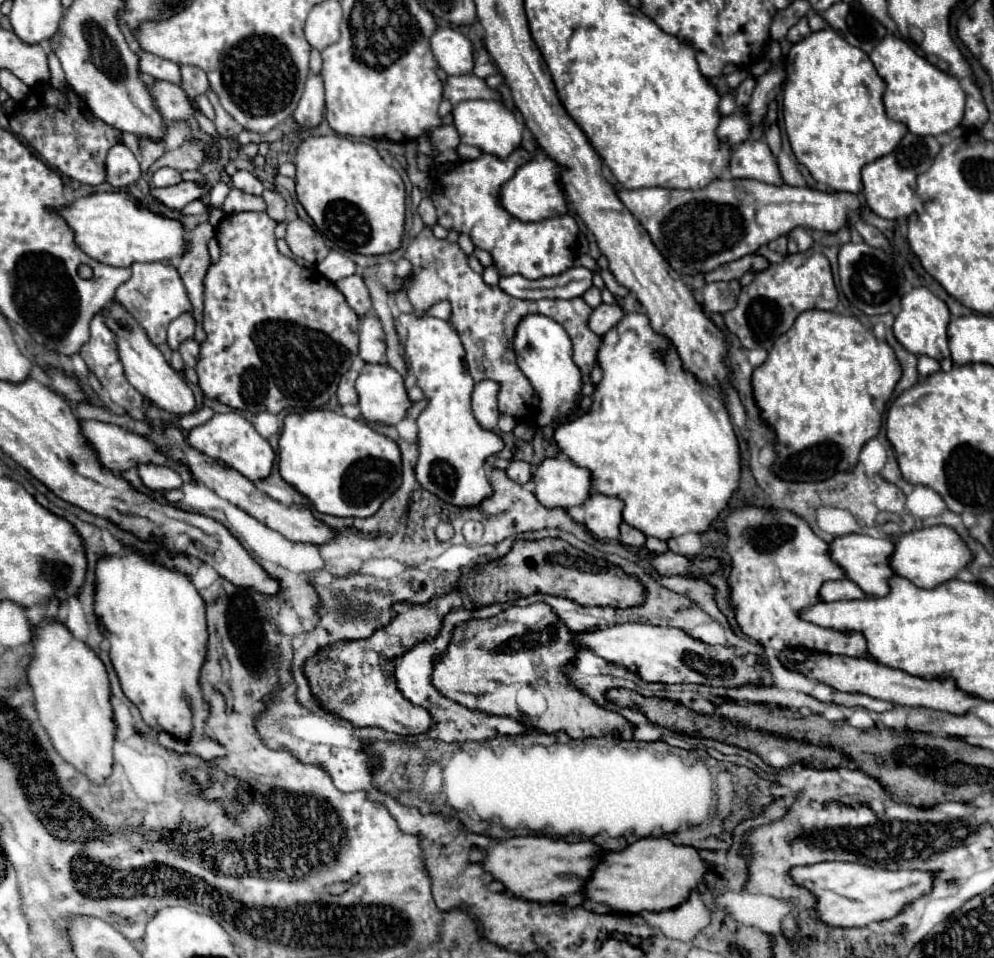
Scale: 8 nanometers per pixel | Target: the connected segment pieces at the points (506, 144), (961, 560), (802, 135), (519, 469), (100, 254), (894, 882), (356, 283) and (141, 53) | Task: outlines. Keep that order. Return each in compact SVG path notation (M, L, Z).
M464 100L464 102L458 102L452 110L452 116L454 116L454 126L460 134L462 144L478 146L482 152L496 154L498 158L506 158L514 148L520 146L524 126L518 124L514 114L506 106L502 106L494 100Z
M928 526L916 532L908 532L896 538L892 568L898 576L906 576L912 584L920 588L936 588L948 580L954 580L974 560L966 542L950 526Z
M832 28L812 32L790 48L786 58L784 124L798 162L808 168L816 182L822 182L834 190L858 194L862 192L862 168L890 154L900 144L908 128L886 116L882 104L884 92L886 82L878 76L874 64L870 64L868 54L846 44L846 40L842 40L842 36L838 36Z
M512 460L510 466L506 468L506 474L508 478L512 478L514 482L518 484L528 484L532 482L532 476L534 476L534 470L528 462L520 462L520 460Z
M100 192L92 194L88 198L80 198L72 202L70 208L62 210L64 220L74 228L78 246L94 260L108 264L108 266L130 266L132 262L164 262L164 260L176 260L184 256L188 250L188 232L180 220L166 218L162 214L156 214L144 206L140 206L132 196L126 192Z
M820 862L790 870L798 886L812 890L818 896L816 912L830 926L868 926L872 922L898 916L904 906L932 892L938 872L926 870L880 870L856 862Z
M348 276L336 282L336 288L346 296L348 306L356 312L358 318L364 318L368 312L372 312L372 302L366 290L366 284L360 276Z
M124 24L120 28L124 32L124 38L126 38L130 50L138 54L138 58L140 58L140 70L142 72L154 76L156 80L166 80L166 82L174 82L174 84L180 82L180 66L178 64L174 64L170 60L164 60L164 58L160 58L156 54L150 54L146 50L142 50L140 44L138 44L138 40L134 38L134 34Z

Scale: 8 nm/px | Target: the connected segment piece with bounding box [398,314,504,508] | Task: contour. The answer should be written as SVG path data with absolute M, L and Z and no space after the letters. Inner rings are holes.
M400 314L398 324L406 326L406 338L402 340L402 354L408 360L408 366L412 366L418 386L424 390L426 398L430 400L428 408L424 408L422 414L418 416L420 458L416 464L416 478L424 490L436 494L440 500L454 504L458 508L476 508L482 504L482 500L494 494L488 474L484 470L484 464L490 456L498 454L504 448L504 440L496 432L482 428L472 414L470 394L474 388L474 380L464 364L464 348L454 328L446 320L440 320L434 316L416 318L412 314Z

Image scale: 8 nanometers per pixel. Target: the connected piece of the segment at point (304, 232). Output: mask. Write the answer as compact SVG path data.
M296 218L288 222L286 238L284 238L292 250L292 254L312 266L322 262L326 254L330 252L324 244L324 238L302 218Z

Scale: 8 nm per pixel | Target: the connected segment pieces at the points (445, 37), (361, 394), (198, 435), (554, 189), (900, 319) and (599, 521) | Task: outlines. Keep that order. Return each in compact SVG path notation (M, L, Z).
M438 26L438 30L430 40L430 46L440 68L448 76L472 74L476 62L474 46L462 32L450 26Z
M366 364L356 380L356 390L360 412L368 422L394 426L412 408L402 376L388 364Z
M236 412L214 414L206 424L200 424L190 430L188 442L198 452L202 452L214 460L222 460L224 464L242 472L252 482L268 478L272 472L274 458L276 458L272 446L254 430L254 426L244 416L240 416Z
M550 158L532 160L528 164L520 166L518 172L514 174L514 178L508 180L500 190L502 206L512 216L516 216L518 220L524 220L524 222L538 222L538 220L546 220L546 218L566 214L568 202L566 202L562 182L560 182L562 172L564 172L564 166L560 166L558 162L554 162Z
M922 286L922 288L914 288L910 294L902 298L902 310L894 322L894 336L908 352L916 356L930 356L942 362L944 358L950 358L948 334L946 334L948 324L950 324L948 306L938 296L934 296L928 288Z
M592 492L592 496L584 502L586 512L586 528L600 540L618 540L620 538L620 524L622 524L622 500L614 496L604 496Z

